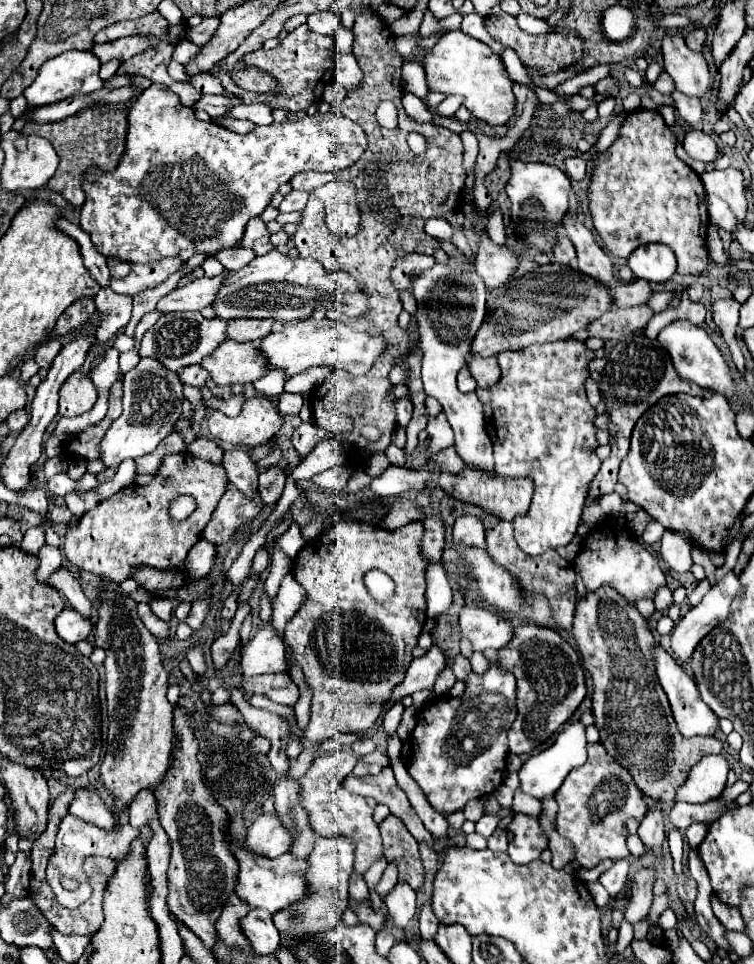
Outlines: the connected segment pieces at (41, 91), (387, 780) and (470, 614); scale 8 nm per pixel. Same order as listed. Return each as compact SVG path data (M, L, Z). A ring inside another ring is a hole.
M67 51L63 55L57 55L49 59L41 69L35 81L25 89L25 99L29 107L43 107L53 105L63 99L75 97L75 95L89 95L97 89L103 89L103 81L99 79L99 59L89 51Z
M389 765L383 767L379 775L365 775L365 777L347 775L343 787L355 795L371 797L375 801L385 803L391 809L391 813L405 823L405 827L417 839L417 843L427 843L431 847L435 845L435 837L425 829L423 821L419 819L417 811L411 807L405 791L399 787Z
M463 607L459 613L459 637L473 645L473 651L501 649L511 641L511 623L483 607Z

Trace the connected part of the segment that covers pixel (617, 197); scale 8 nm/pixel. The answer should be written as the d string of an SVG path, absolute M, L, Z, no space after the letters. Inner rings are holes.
M647 109L631 111L619 129L619 137L605 153L601 153L601 161L593 171L589 185L589 207L595 229L615 257L629 257L639 245L663 243L675 253L679 275L701 275L709 263L705 245L705 233L709 227L705 187L699 175L675 155L675 145L677 139L671 135L659 113Z

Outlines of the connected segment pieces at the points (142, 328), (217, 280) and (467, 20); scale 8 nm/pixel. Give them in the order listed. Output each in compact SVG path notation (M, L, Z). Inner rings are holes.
M157 311L147 313L147 315L145 315L145 317L139 321L139 325L137 325L137 329L135 329L133 339L135 339L135 341L141 341L141 339L143 339L143 335L145 335L145 331L147 331L147 329L151 329L159 317L161 317L161 315L159 315Z
M223 275L219 277L203 277L197 279L189 285L177 287L171 293L167 293L159 303L157 311L159 313L173 313L173 311L201 311L205 305L209 305L215 299L215 293L219 291L223 281Z
M479 13L465 15L463 23L461 23L461 31L467 33L467 35L471 35L471 37L475 37L475 39L479 39L479 41L483 41L483 43L487 43L495 53L501 53L501 49L503 49L501 43L497 43L497 41L493 41L489 37L489 33L483 27L483 17Z

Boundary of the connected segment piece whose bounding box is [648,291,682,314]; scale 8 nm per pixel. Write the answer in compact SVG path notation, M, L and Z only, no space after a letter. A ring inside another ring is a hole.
M670 291L670 292L653 292L648 305L654 310L654 313L660 313L668 308L671 301L676 297L681 298L681 291Z

